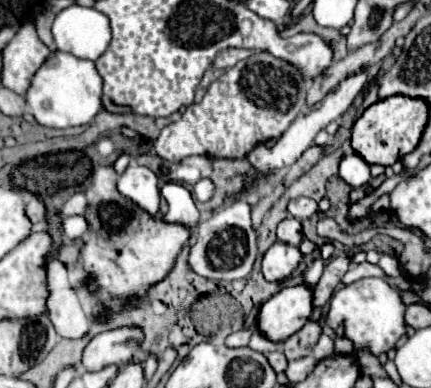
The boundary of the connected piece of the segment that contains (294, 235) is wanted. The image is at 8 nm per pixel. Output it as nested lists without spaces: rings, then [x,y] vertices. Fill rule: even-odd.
[[[286,217],[280,225],[278,225],[278,239],[282,243],[288,243],[288,245],[300,245],[302,241],[302,225],[292,219],[292,217]]]

